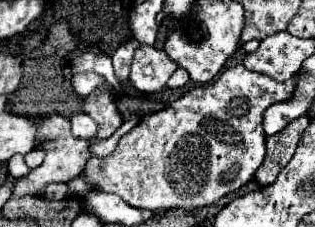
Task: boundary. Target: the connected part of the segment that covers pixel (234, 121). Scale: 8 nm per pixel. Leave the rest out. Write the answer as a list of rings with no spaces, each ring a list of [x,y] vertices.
[[[242,65],[228,67],[216,77],[216,81],[208,85],[198,85],[180,99],[176,99],[166,109],[146,115],[130,133],[126,133],[120,139],[112,155],[104,157],[102,161],[96,157],[88,159],[84,169],[88,185],[92,189],[116,193],[132,207],[152,211],[158,209],[196,211],[200,207],[212,205],[220,197],[240,189],[254,177],[266,155],[266,135],[262,129],[264,109],[268,109],[274,103],[290,99],[294,93],[294,85],[296,75],[290,81],[280,83],[262,73],[252,73]]]

